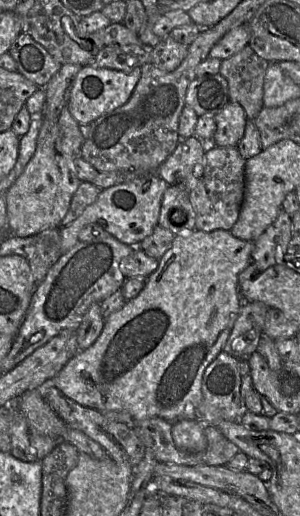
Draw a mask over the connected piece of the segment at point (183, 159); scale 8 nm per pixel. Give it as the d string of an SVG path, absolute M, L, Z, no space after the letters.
M196 136L182 138L173 153L158 168L157 174L169 185L178 185L189 192L200 180L194 175L196 165L205 167L207 145Z

